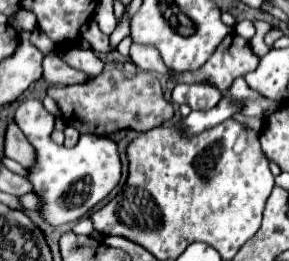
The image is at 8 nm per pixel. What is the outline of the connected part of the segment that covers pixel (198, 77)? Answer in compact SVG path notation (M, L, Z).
M230 33L216 53L196 71L178 73L176 83L208 83L218 91L226 91L236 77L244 77L258 65L258 57L252 53L250 43L238 33Z

